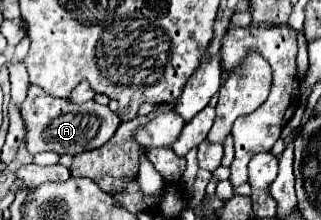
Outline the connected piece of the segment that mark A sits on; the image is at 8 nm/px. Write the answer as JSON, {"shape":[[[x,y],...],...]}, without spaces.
{"shape":[[[30,85],[28,97],[22,107],[22,121],[26,125],[26,149],[36,155],[42,151],[54,151],[58,155],[78,155],[84,151],[92,151],[104,145],[120,125],[120,117],[112,113],[106,105],[98,105],[96,101],[86,101],[82,105],[70,103],[68,99],[52,97],[36,85]]]}

